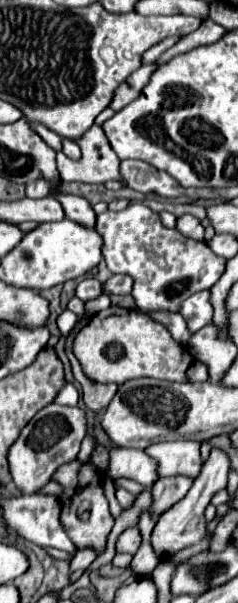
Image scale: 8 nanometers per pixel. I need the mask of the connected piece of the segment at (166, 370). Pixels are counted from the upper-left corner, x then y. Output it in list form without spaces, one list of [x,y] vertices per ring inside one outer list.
[[[119,306],[93,314],[91,322],[73,340],[73,354],[81,362],[85,376],[95,382],[123,384],[141,376],[183,382],[191,366],[191,354],[171,338],[165,326],[137,310]]]

